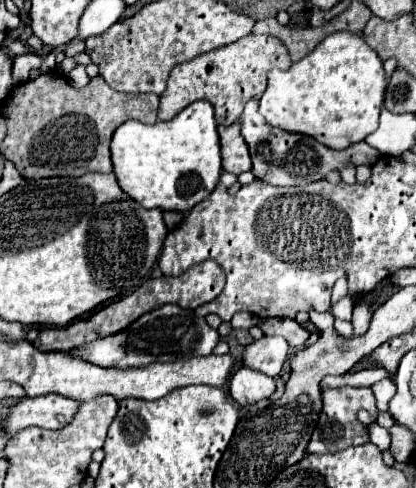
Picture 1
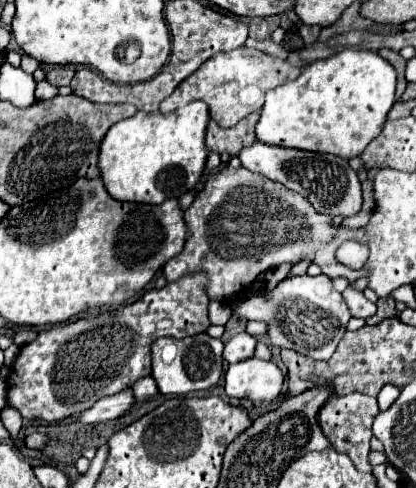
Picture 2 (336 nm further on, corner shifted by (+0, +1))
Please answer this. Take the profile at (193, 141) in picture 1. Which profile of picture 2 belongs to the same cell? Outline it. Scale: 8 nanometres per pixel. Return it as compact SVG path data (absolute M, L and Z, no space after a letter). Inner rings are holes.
M193 101L173 113L137 111L131 119L115 123L99 147L101 179L109 195L119 201L161 205L165 199L179 199L197 189L209 155L205 145L207 123L209 109L203 101Z

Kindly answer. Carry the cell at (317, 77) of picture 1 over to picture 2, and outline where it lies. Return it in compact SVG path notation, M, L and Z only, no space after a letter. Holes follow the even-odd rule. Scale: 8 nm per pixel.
M347 47L333 57L313 61L301 71L297 79L271 89L265 97L255 135L259 141L265 141L269 145L333 153L343 159L359 157L369 141L377 137L377 133L381 133L387 121L387 113L395 103L395 85L397 75L393 65L389 65L389 61L385 61L377 51Z

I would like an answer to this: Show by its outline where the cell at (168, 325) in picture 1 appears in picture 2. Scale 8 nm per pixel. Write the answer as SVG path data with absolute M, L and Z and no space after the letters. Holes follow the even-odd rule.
M205 331L185 339L159 337L151 345L151 357L153 357L153 377L161 393L185 395L189 391L209 389L219 381L223 373L223 341L207 335Z

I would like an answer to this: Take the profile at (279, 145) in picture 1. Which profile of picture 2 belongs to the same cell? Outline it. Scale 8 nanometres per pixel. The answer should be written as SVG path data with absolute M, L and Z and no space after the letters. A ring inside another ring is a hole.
M253 141L251 145L241 149L239 159L241 159L243 167L247 167L255 173L261 173L267 179L283 183L285 187L301 193L305 199L309 199L313 203L315 209L321 209L323 213L351 217L361 209L361 203L363 203L361 181L359 181L357 173L349 167L347 159L343 159L343 157Z

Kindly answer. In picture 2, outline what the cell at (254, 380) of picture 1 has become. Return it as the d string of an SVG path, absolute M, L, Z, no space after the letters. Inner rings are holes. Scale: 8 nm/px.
M257 357L245 359L241 363L229 365L225 373L225 393L235 399L249 399L249 401L275 401L283 387L283 373L273 361L261 361Z

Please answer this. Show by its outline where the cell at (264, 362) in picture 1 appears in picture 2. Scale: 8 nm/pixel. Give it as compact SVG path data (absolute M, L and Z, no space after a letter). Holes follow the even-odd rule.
M239 333L225 345L223 357L229 363L239 363L239 361L245 361L245 359L251 359L253 351L255 351L255 345L257 345L257 339L253 335Z

